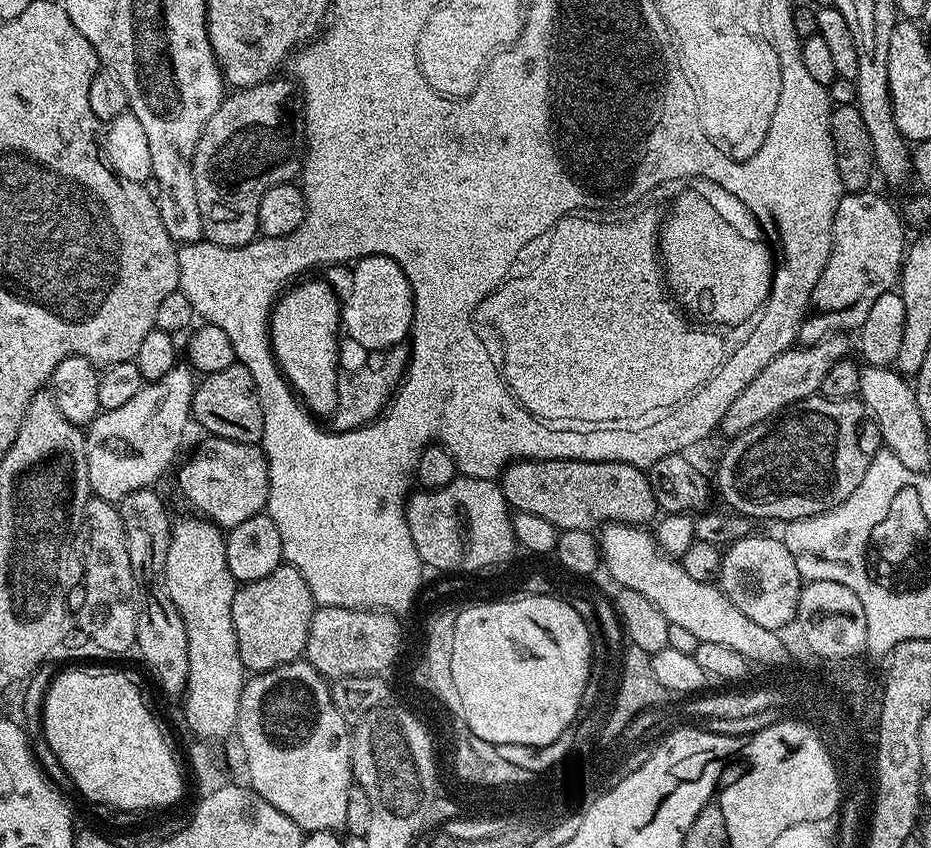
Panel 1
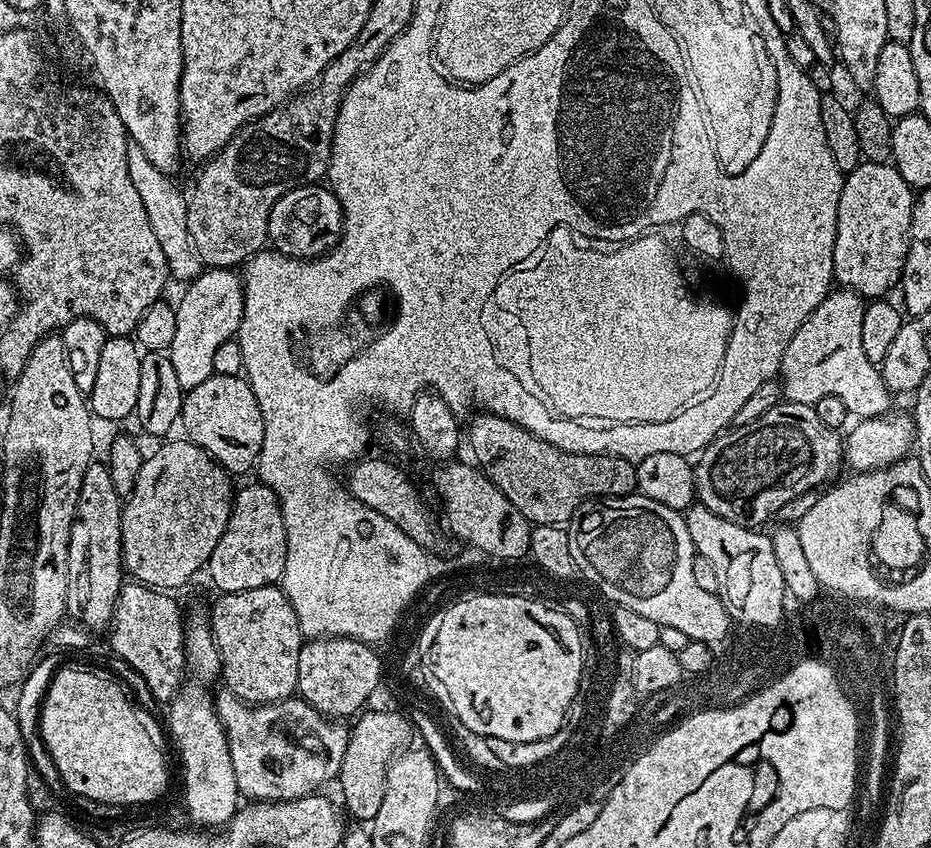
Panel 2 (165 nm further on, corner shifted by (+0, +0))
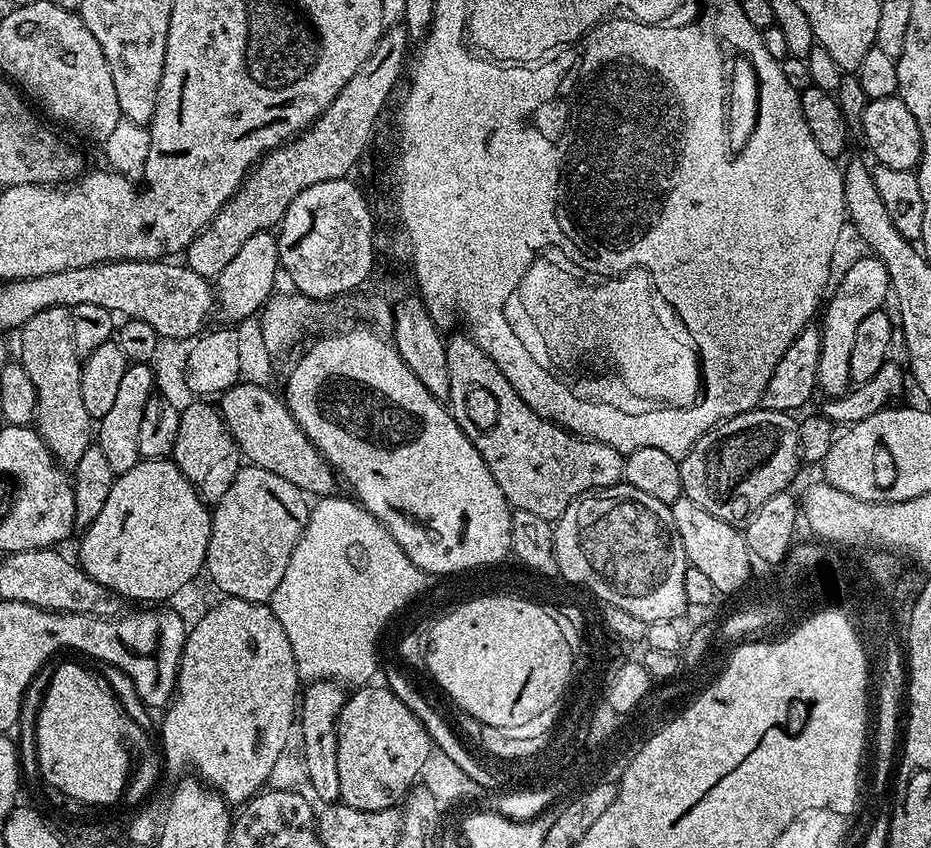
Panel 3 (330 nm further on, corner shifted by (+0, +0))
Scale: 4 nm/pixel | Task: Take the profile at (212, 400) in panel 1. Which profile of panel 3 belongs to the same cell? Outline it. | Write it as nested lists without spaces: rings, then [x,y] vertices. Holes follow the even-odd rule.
[[[212,402],[183,405],[178,422],[178,442],[174,442],[171,459],[176,461],[182,474],[196,488],[205,502],[215,502],[230,490],[230,482],[240,473],[242,457],[234,442],[232,431],[220,416],[220,409]]]

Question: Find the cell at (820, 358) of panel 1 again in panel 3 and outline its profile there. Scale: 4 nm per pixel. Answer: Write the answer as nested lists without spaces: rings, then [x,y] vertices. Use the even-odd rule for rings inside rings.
[[[867,254],[861,260],[856,260],[844,273],[835,281],[830,295],[822,308],[824,321],[818,324],[820,330],[820,357],[818,358],[818,370],[816,371],[816,382],[821,393],[825,392],[825,397],[835,398],[844,395],[850,388],[850,350],[854,346],[854,334],[858,331],[858,326],[866,314],[881,311],[885,307],[884,299],[889,299],[890,285],[888,283],[888,271],[886,266],[874,254]]]

